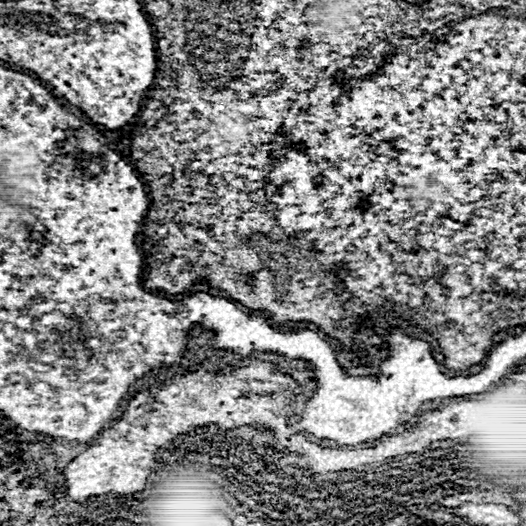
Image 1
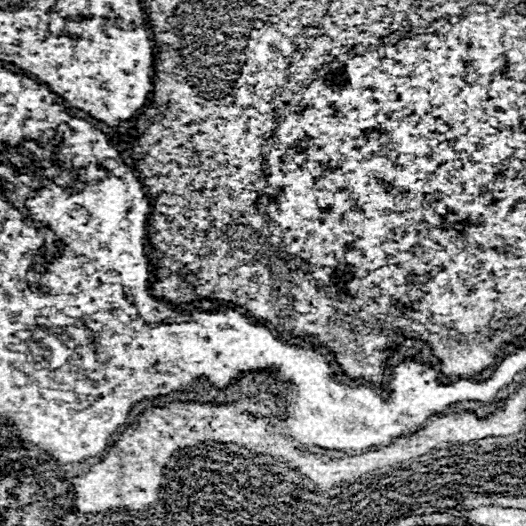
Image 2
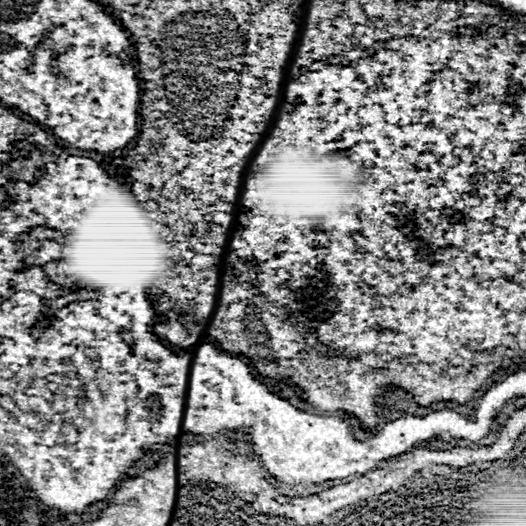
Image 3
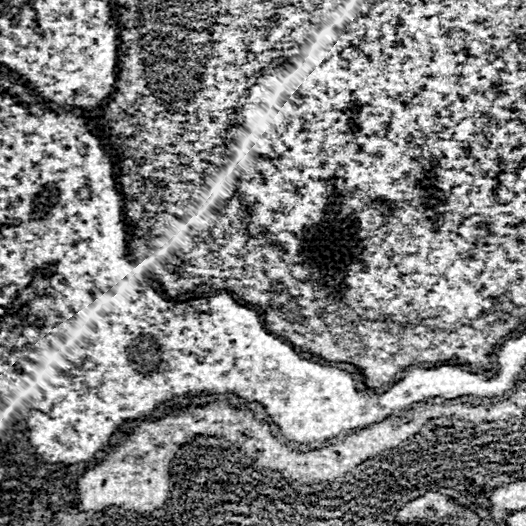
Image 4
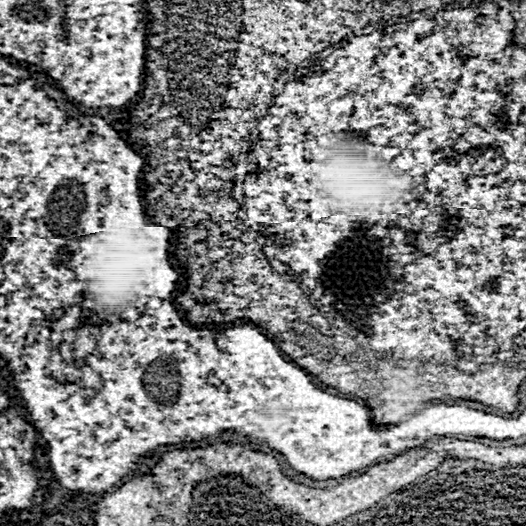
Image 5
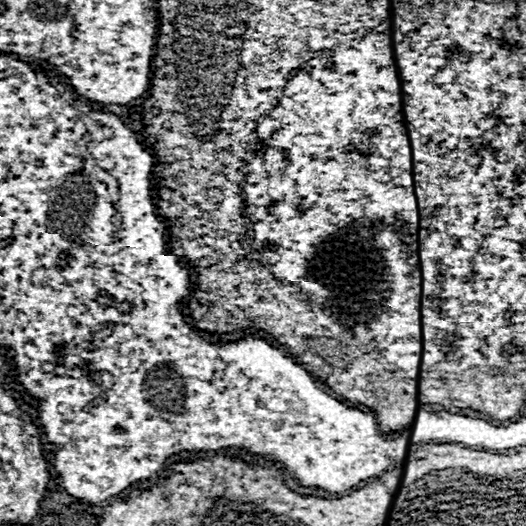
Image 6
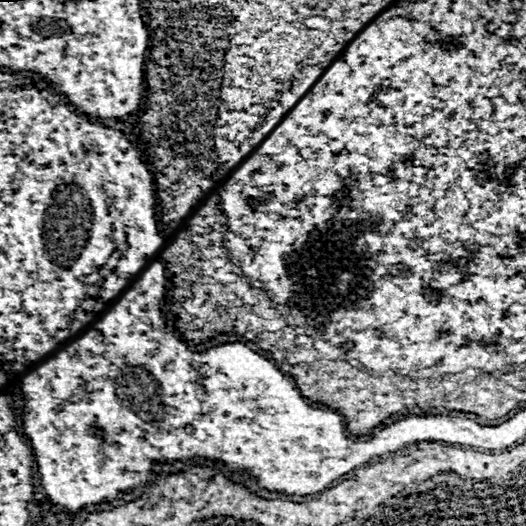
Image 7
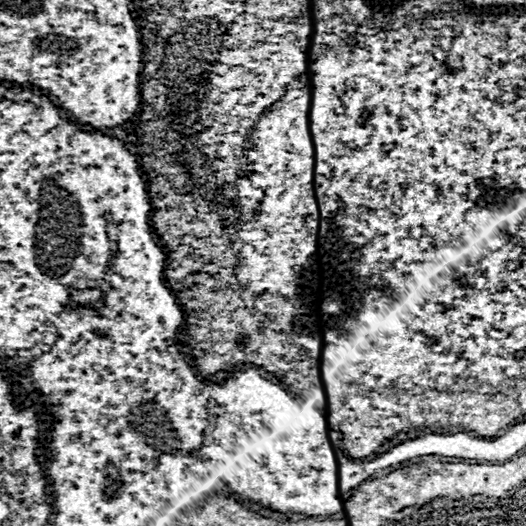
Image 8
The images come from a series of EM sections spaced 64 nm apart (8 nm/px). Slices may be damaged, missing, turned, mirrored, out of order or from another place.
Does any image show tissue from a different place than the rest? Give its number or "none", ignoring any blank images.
none

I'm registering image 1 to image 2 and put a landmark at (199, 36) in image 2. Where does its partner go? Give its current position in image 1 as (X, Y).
(202, 33)

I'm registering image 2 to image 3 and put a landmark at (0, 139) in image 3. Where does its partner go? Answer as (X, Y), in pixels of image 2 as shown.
(14, 99)

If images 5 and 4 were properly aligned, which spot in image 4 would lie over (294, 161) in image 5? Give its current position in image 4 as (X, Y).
(288, 133)

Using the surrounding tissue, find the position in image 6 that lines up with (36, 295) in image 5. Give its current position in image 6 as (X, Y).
(38, 297)

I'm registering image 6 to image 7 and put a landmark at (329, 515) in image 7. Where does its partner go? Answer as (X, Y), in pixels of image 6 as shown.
(360, 520)

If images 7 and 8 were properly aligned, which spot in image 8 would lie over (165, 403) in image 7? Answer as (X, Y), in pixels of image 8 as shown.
(171, 427)

